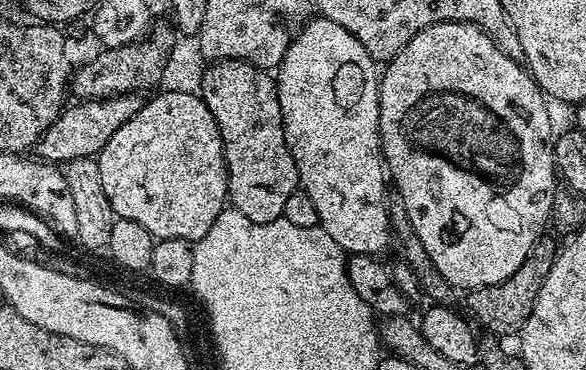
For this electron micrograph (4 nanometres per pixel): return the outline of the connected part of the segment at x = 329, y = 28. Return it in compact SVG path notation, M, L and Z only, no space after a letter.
M313 18L287 46L275 79L287 150L291 150L291 158L295 158L300 191L311 198L315 214L319 214L319 227L327 230L347 254L380 257L380 252L388 250L389 240L391 244L391 229L385 196L387 169L385 157L381 155L379 130L378 65L343 26L324 18Z

